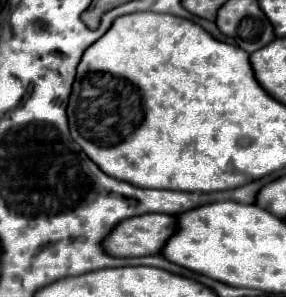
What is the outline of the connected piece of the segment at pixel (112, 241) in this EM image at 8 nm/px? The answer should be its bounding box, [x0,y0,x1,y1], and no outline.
[104,213,176,257]

